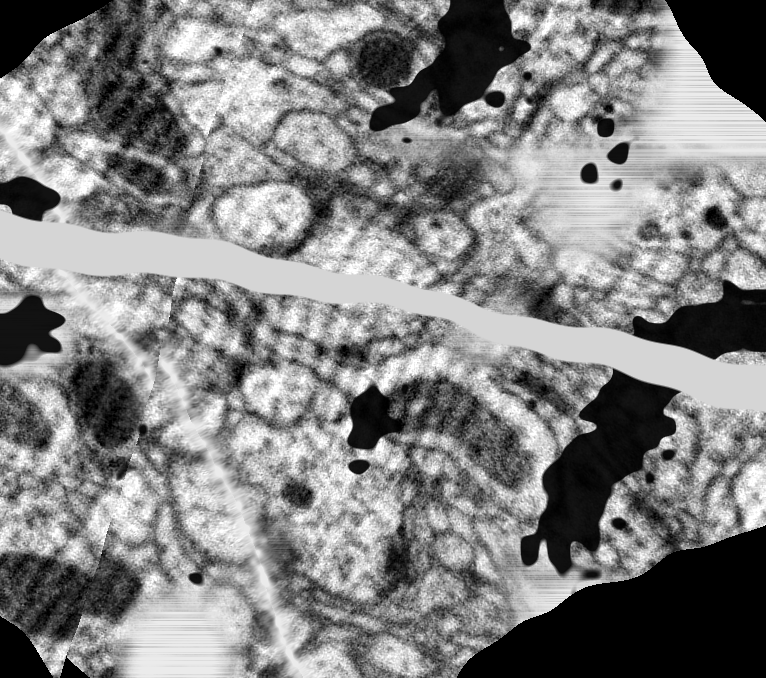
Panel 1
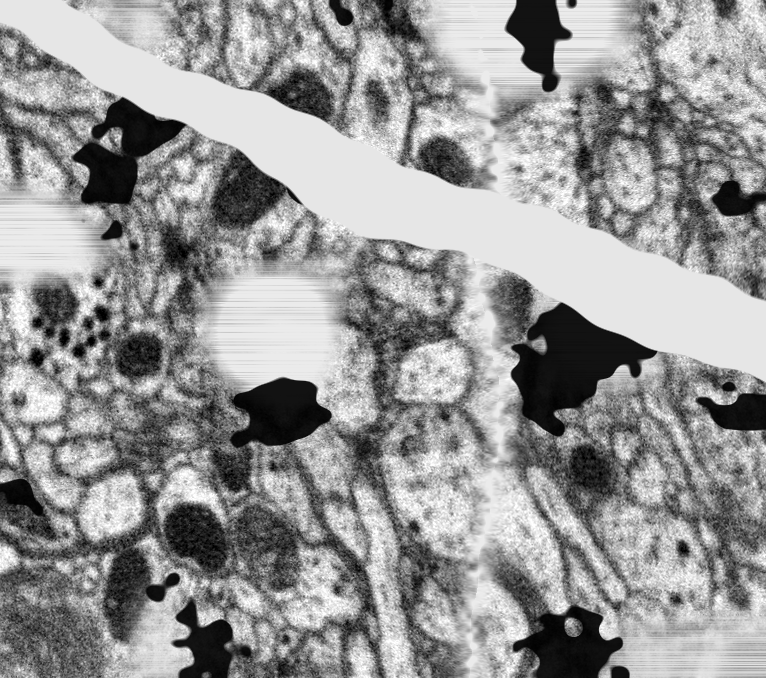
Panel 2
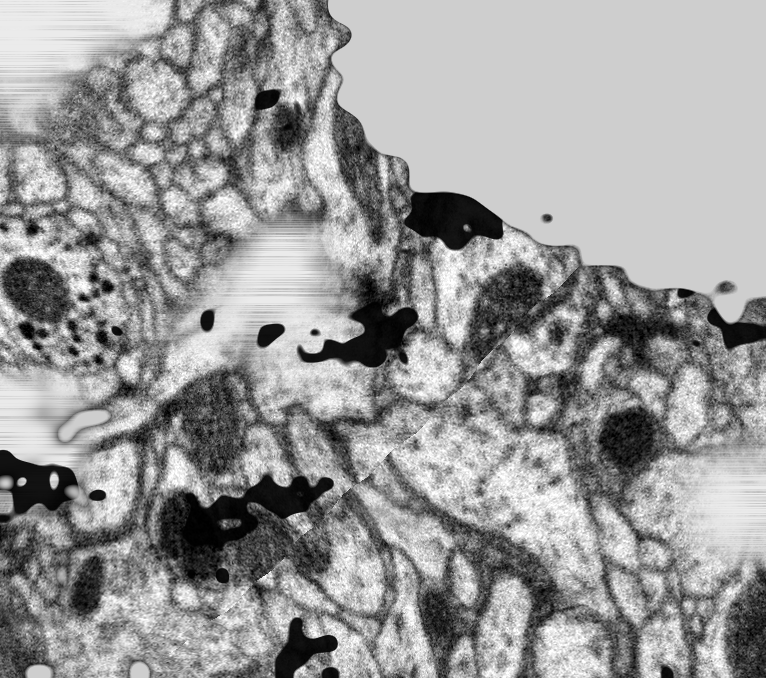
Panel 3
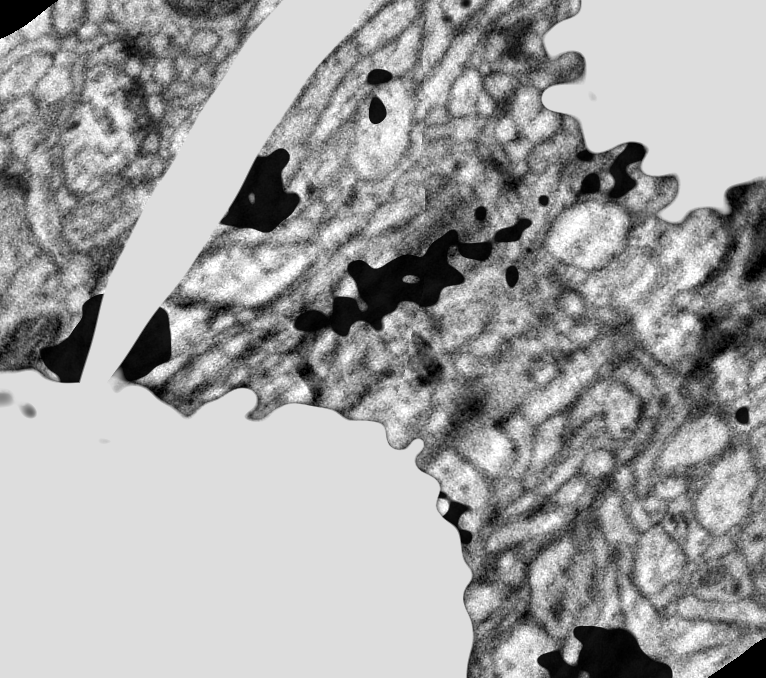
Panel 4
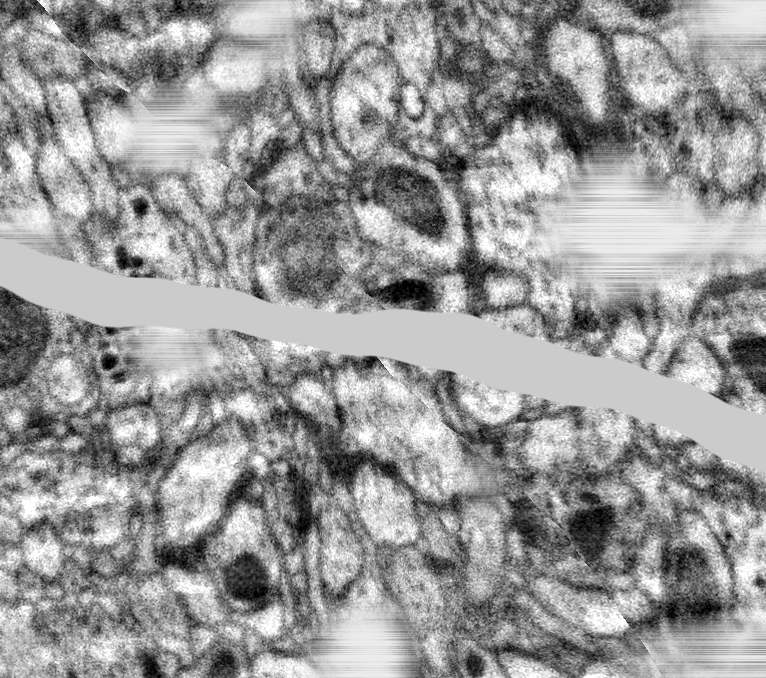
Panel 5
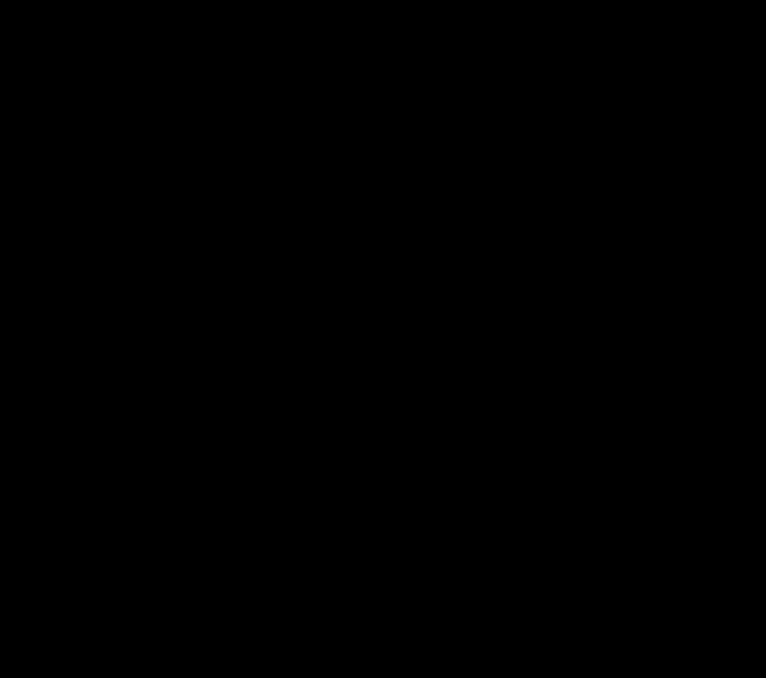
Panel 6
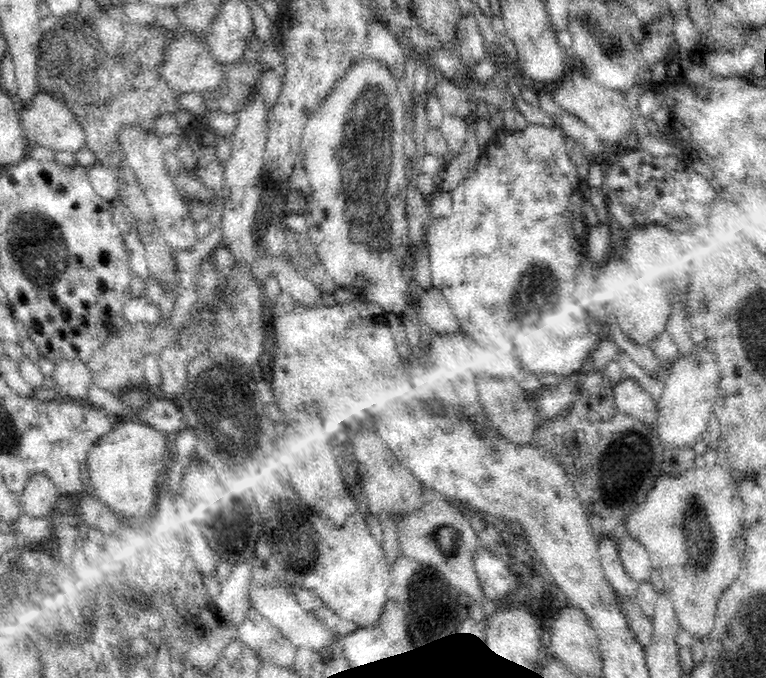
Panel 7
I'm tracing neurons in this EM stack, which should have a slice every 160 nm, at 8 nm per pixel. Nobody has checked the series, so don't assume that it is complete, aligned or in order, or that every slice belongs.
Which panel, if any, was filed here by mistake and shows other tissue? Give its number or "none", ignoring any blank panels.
none

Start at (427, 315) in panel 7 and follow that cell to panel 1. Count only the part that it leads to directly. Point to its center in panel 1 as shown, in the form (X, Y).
(328, 404)

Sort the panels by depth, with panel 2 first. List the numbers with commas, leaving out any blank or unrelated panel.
2, 3, 7, 1, 5, 4

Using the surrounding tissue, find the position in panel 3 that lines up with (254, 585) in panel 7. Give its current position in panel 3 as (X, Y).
(273, 578)

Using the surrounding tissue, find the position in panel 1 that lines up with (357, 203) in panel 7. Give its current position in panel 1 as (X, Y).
(468, 406)

